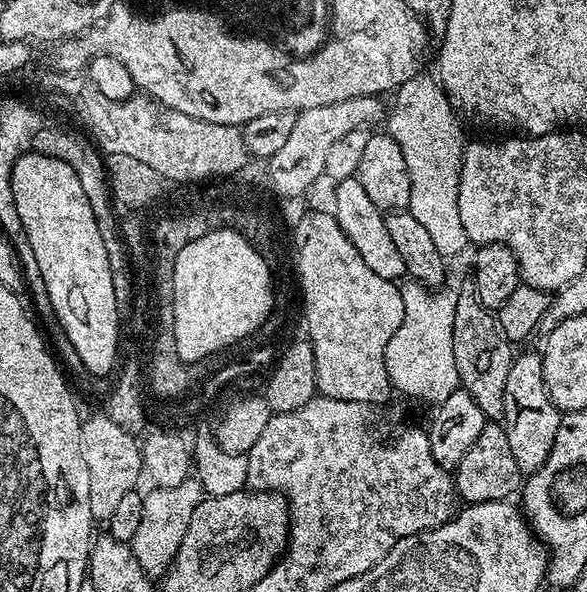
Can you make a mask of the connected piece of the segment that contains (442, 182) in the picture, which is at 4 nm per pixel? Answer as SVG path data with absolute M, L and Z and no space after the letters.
M419 72L413 78L408 78L402 86L397 87L395 91L395 97L393 106L391 102L391 109L387 114L387 132L403 148L403 158L407 160L407 172L409 179L411 180L411 200L409 201L408 211L410 214L415 216L415 220L424 222L426 224L434 224L433 222L446 222L447 225L453 229L453 234L459 240L465 238L465 233L461 227L461 221L459 220L459 176L461 175L461 156L467 145L467 138L461 135L461 122L462 119L459 117L458 111L454 110L453 106L449 102L449 98L445 94L445 89L442 88L440 81L436 77L428 78L425 72Z

